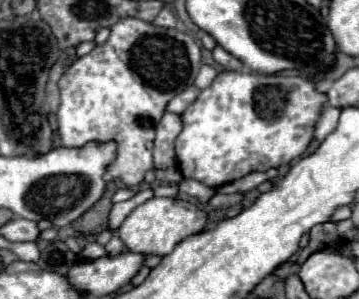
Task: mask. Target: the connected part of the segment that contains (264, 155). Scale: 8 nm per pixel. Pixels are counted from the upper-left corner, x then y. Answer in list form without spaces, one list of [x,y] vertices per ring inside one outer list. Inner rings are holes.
[[[221,72],[183,112],[183,132],[175,140],[177,166],[185,178],[199,180],[211,188],[239,180],[251,172],[265,172],[269,168],[285,166],[307,150],[313,138],[313,126],[325,104],[327,96],[317,92],[315,84],[301,76]]]

